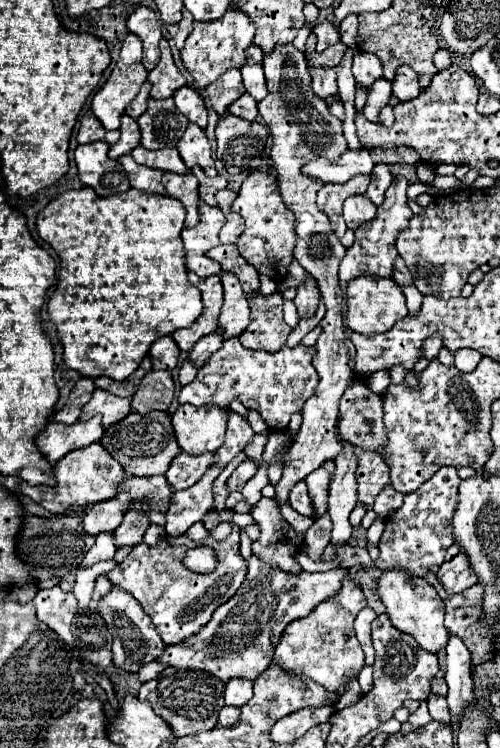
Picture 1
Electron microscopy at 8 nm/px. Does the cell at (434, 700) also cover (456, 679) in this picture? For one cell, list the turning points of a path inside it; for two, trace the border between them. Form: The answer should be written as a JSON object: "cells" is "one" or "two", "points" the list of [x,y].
{"cells":"two","points":[[446,696],[448,707],[450,708],[450,724]]}

